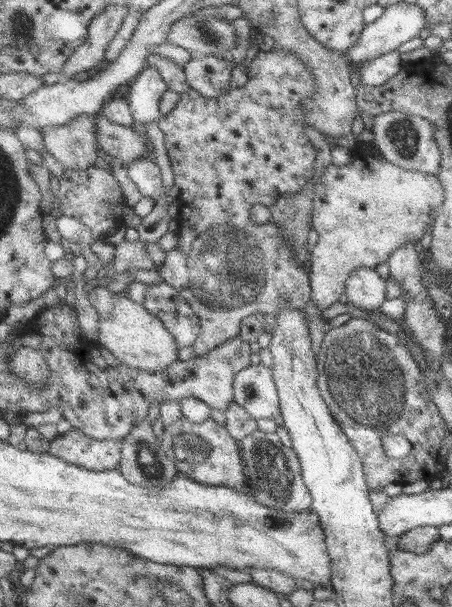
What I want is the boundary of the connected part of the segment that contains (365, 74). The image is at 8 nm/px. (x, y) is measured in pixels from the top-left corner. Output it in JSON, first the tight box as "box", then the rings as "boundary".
{"box":[358,50,403,87],"boundary":[[[396,50],[392,51],[374,59],[374,61],[364,63],[360,67],[360,77],[358,80],[361,84],[378,87],[386,83],[388,79],[398,75],[403,63],[400,53]]]}

